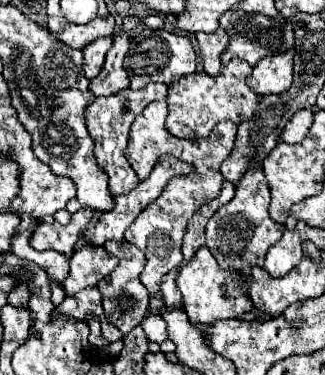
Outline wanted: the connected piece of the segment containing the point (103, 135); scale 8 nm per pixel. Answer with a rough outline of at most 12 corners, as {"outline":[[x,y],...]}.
{"outline":[[167,86],[121,90],[85,108],[97,164],[113,196],[139,178],[127,162],[129,130]]}

